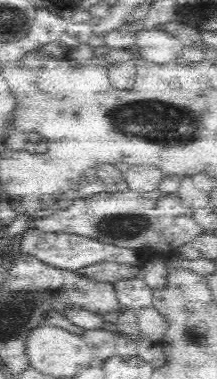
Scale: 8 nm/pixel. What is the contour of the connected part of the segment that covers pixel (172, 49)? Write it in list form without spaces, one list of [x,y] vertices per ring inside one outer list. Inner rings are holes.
[[[142,27],[135,33],[137,54],[153,63],[171,63],[181,57],[183,41],[163,30]]]

